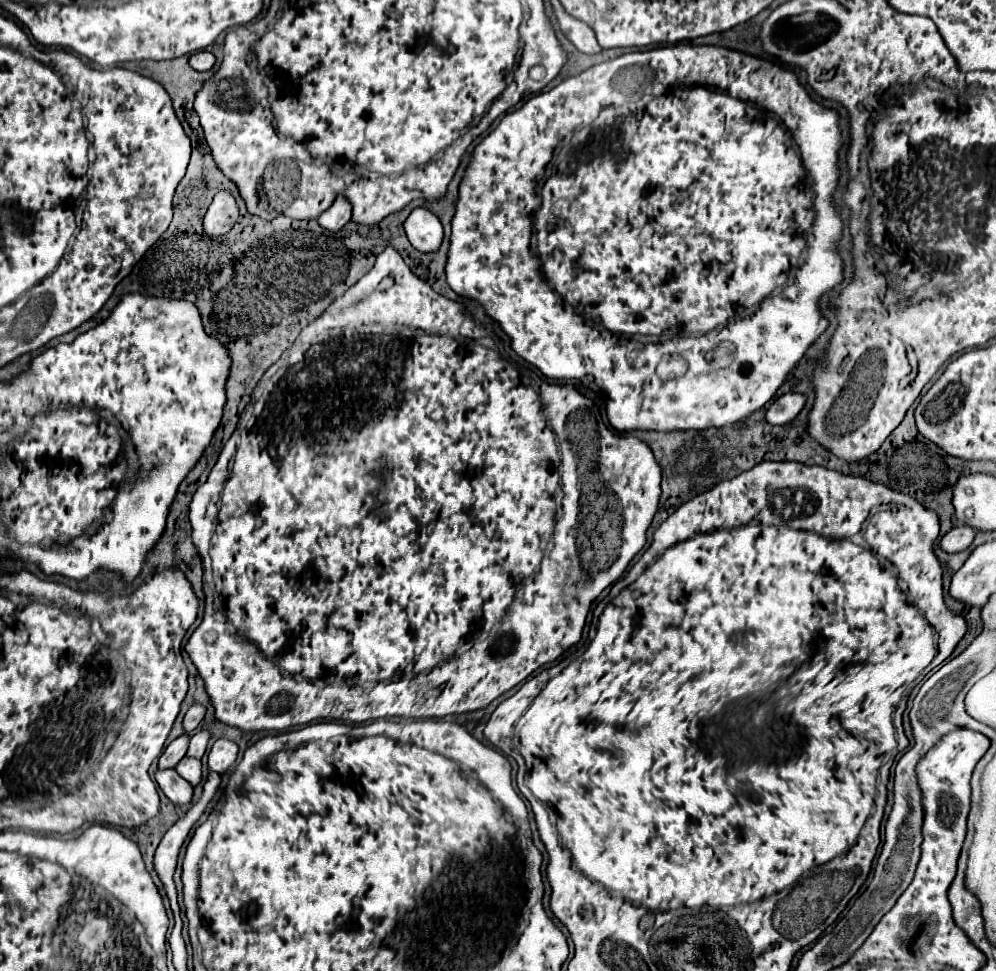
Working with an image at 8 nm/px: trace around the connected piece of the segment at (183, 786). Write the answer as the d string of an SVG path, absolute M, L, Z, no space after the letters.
M156 770L154 780L158 782L158 788L166 794L166 798L178 806L190 804L192 800L192 788L186 784L184 778L180 778L174 770Z

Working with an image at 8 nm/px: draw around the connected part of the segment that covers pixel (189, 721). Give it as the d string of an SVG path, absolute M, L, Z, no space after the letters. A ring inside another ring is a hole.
M192 704L192 706L190 706L190 710L186 712L184 720L182 720L184 734L190 734L190 732L194 732L194 730L196 730L196 726L200 724L200 720L204 718L204 714L206 714L204 706L200 706L200 704Z

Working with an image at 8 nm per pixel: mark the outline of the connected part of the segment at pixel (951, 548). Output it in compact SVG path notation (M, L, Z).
M956 526L956 528L952 528L950 532L946 532L942 536L940 548L944 552L950 552L950 554L952 552L962 552L962 550L966 550L972 544L974 536L976 536L976 532L972 528L968 528L968 526Z

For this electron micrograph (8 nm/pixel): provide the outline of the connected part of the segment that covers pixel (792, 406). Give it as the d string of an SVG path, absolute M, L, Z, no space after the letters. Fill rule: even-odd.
M788 392L780 398L776 398L770 408L766 410L766 422L776 426L776 424L786 424L790 420L796 418L796 414L804 408L804 402L806 398L802 394L794 394L794 392Z

